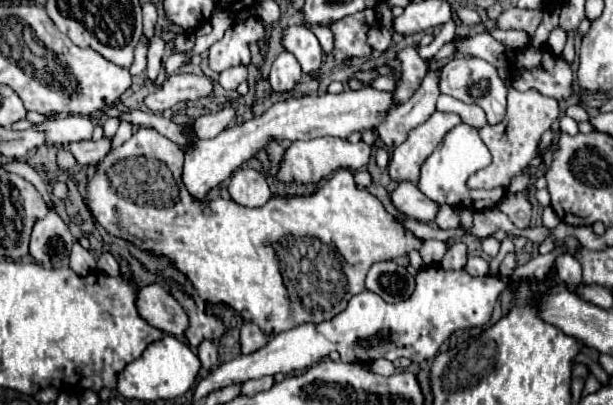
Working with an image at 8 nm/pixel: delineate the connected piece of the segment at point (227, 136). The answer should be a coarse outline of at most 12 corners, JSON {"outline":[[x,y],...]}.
{"outline":[[373,87],[275,103],[185,151],[193,199],[269,139],[375,129],[393,93]]}

